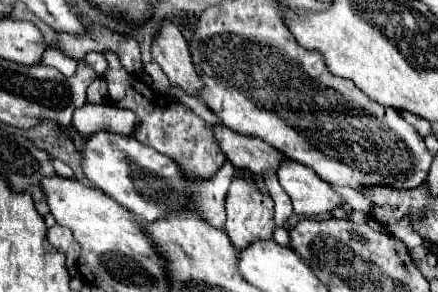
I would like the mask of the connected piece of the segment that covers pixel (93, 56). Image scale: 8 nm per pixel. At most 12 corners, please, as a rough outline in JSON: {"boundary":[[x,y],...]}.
{"boundary":[[94,51],[85,55],[85,62],[98,76],[108,68],[103,53]]}

